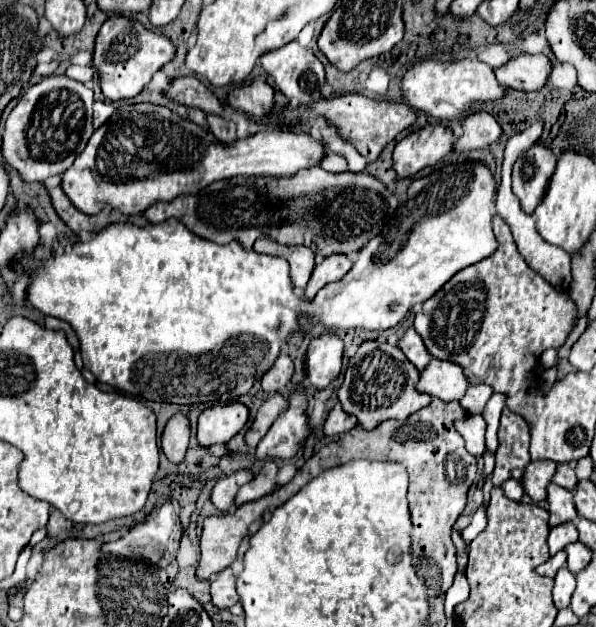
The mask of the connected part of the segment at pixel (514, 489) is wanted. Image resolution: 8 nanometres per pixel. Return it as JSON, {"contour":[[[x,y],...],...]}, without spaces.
{"contour":[[[513,477],[501,483],[501,491],[503,491],[509,499],[513,499],[513,501],[521,501],[521,497],[523,497],[521,481],[519,481],[519,479],[513,479]]]}

